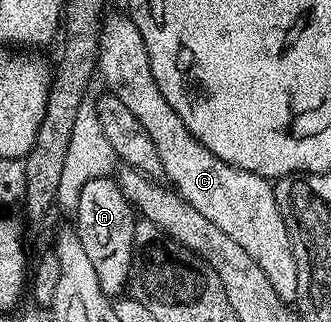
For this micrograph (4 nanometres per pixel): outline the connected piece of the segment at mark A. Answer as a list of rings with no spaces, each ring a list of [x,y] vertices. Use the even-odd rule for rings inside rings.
[[[107,176],[88,180],[88,184],[80,188],[77,218],[78,239],[80,244],[84,244],[84,253],[92,260],[92,268],[96,268],[100,288],[111,296],[121,295],[127,289],[130,280],[130,265],[134,259],[134,224],[136,221],[134,207],[120,192],[117,181]]]

